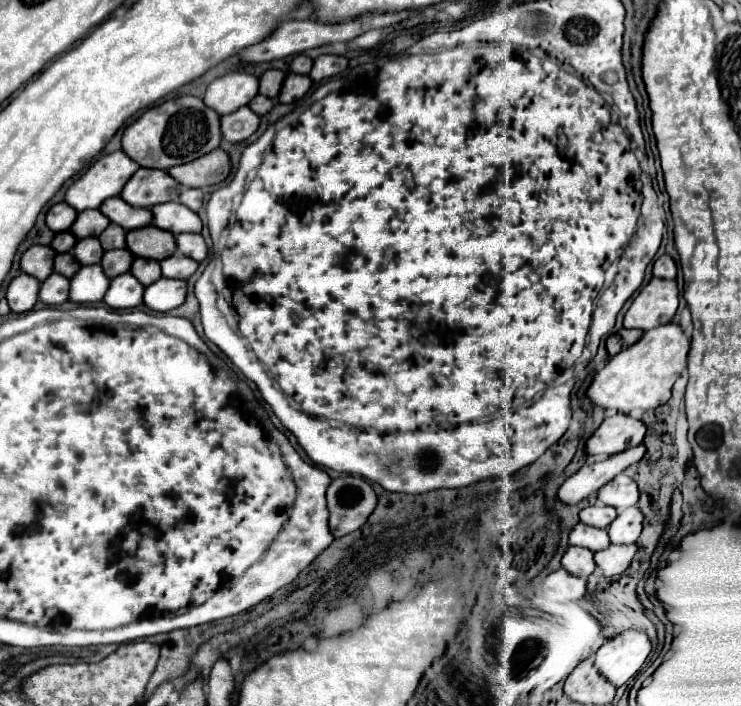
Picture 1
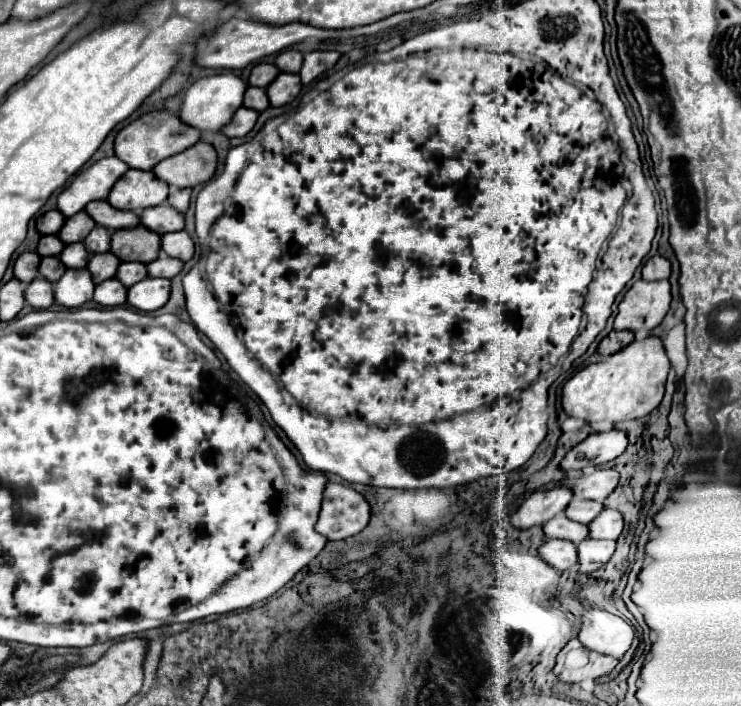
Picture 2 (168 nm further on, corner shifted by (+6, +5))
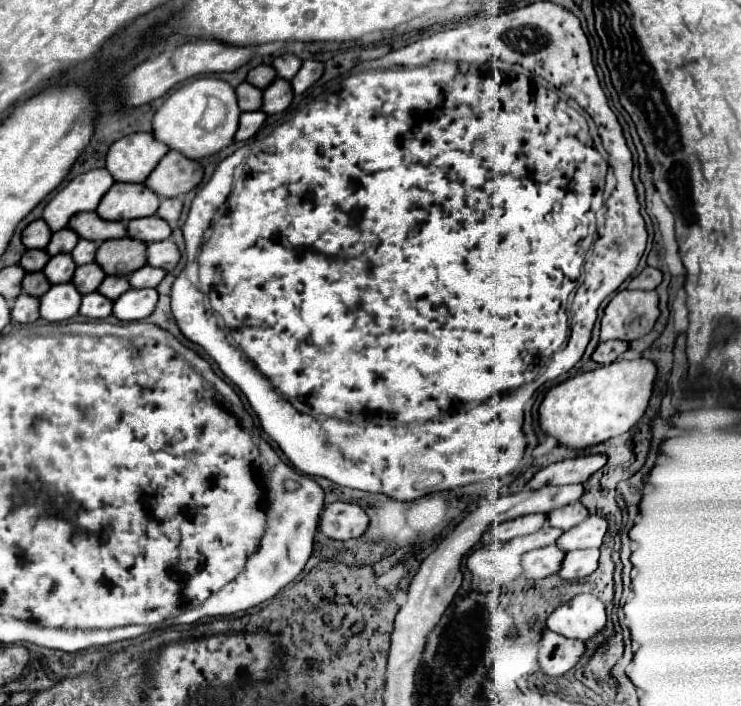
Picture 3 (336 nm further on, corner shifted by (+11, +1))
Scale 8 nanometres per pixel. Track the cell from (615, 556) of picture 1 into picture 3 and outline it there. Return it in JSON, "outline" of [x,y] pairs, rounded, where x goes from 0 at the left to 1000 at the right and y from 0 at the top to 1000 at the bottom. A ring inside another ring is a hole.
{"outline":[[[787,778],[787,780],[768,780],[757,797],[757,809],[752,809],[760,820],[784,820],[798,814],[806,806],[808,778]]]}

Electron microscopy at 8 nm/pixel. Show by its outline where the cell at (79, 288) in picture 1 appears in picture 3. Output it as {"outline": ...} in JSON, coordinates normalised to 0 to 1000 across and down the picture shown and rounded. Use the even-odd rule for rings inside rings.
{"outline":[[[99,401],[69,404],[69,409],[53,424],[55,452],[66,458],[82,458],[107,443],[109,418],[104,415]]]}

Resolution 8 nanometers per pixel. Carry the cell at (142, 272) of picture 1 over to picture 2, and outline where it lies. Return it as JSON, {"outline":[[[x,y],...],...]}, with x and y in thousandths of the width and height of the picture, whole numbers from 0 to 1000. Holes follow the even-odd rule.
{"outline":[[[167,370],[167,373],[162,373],[159,387],[157,387],[157,395],[162,395],[170,407],[178,407],[181,401],[186,401],[186,398],[192,398],[197,392],[200,392],[197,375],[184,373],[184,370]]]}

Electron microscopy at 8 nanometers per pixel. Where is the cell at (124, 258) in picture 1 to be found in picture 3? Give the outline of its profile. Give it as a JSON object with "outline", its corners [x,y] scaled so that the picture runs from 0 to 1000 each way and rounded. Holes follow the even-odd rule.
{"outline":[[[120,373],[120,375],[109,375],[101,381],[99,404],[104,407],[104,412],[109,418],[117,418],[117,415],[131,412],[131,407],[136,404],[139,395],[142,395],[139,381],[131,373]]]}

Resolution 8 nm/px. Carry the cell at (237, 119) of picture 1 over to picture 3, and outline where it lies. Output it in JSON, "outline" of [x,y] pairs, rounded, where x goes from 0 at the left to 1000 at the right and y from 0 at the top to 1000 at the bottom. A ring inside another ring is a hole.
{"outline":[[[341,157],[341,160],[325,160],[325,171],[323,171],[323,186],[317,191],[320,200],[333,200],[339,197],[350,183],[352,177],[358,174],[360,163],[355,157]]]}

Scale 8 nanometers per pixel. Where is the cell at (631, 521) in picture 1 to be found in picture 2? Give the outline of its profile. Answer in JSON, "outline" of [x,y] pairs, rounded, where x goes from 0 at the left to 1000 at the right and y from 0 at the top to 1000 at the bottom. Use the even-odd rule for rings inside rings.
{"outline":[[[815,721],[796,744],[796,761],[799,763],[834,763],[842,749],[839,727],[831,721]]]}

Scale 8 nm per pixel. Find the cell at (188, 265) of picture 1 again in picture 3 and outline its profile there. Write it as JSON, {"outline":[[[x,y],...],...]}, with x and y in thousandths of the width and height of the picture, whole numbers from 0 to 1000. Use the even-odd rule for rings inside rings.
{"outline":[[[190,378],[182,387],[177,387],[171,395],[177,401],[179,409],[193,409],[193,407],[212,407],[217,401],[217,395],[223,392],[220,381],[212,378]]]}

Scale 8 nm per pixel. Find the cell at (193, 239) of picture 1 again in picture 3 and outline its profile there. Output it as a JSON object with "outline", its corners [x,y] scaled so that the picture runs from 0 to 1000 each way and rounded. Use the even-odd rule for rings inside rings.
{"outline":[[[231,339],[198,347],[198,375],[231,384],[242,373],[242,353]]]}

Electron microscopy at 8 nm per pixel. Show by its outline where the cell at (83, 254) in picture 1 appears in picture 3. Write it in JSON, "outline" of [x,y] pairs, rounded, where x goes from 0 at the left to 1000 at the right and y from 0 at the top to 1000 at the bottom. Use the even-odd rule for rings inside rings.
{"outline":[[[88,358],[69,364],[66,373],[58,378],[58,390],[66,395],[69,404],[96,398],[99,387],[101,387],[101,373],[99,373],[96,361],[88,361]]]}

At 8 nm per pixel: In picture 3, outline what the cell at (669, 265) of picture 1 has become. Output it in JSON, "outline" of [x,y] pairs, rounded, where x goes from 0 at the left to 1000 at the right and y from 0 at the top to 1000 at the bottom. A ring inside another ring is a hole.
{"outline":[[[870,378],[857,395],[849,398],[846,409],[879,412],[879,409],[887,409],[889,401],[892,401],[892,384],[889,384],[889,381],[881,381],[881,378]]]}

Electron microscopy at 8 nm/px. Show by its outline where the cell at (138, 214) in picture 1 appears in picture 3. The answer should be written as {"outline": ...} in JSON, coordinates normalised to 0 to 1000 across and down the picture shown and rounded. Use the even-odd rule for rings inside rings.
{"outline":[[[104,302],[93,316],[93,324],[99,324],[109,339],[120,339],[128,344],[147,341],[147,339],[163,339],[171,333],[171,324],[161,313],[142,313],[131,307],[131,302]]]}

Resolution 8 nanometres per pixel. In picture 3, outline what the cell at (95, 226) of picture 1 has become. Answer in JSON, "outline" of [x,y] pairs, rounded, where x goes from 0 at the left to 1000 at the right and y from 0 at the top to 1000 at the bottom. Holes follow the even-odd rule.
{"outline":[[[82,324],[77,330],[72,330],[66,347],[61,350],[61,356],[72,364],[72,361],[80,361],[80,358],[96,358],[99,350],[104,347],[107,341],[107,333],[101,333],[96,324]]]}

